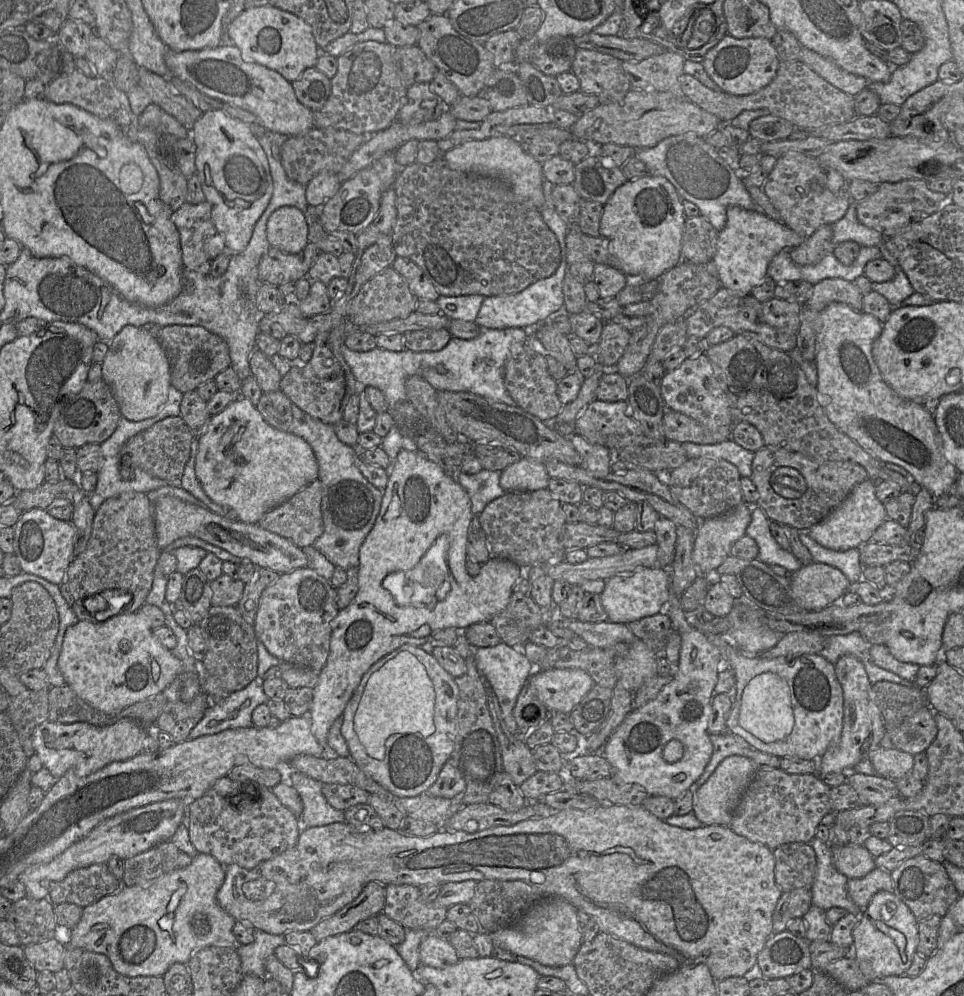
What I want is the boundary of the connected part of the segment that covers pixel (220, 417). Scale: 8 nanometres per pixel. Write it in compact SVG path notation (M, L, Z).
M245 397L211 416L198 439L195 473L213 502L236 511L239 521L255 524L267 512L319 478L318 463L311 446L289 431L270 426L256 405Z

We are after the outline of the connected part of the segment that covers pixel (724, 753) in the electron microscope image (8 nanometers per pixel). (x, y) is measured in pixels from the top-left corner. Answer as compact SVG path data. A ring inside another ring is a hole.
M725 732L723 734L710 734L709 738L713 744L712 756L702 775L689 788L693 793L695 793L707 781L718 765L726 757L731 755L741 755L752 760L753 752L757 750L741 737L734 736L730 732Z

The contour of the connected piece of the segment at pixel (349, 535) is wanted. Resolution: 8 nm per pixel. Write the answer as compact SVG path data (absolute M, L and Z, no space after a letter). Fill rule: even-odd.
M326 495L322 498L321 510L324 522L324 532L315 541L313 547L323 554L335 567L349 570L359 567L359 552L368 534L374 527L376 518L359 530L345 530L334 522L327 507Z

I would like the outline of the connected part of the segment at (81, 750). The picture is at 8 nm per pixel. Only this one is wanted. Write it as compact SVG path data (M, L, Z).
M121 719L115 724L104 727L87 722L62 724L46 721L36 727L32 744L43 766L55 779L59 779L69 769L73 770L77 776L83 777L111 762L128 760L143 751L147 736L147 726L132 719Z

